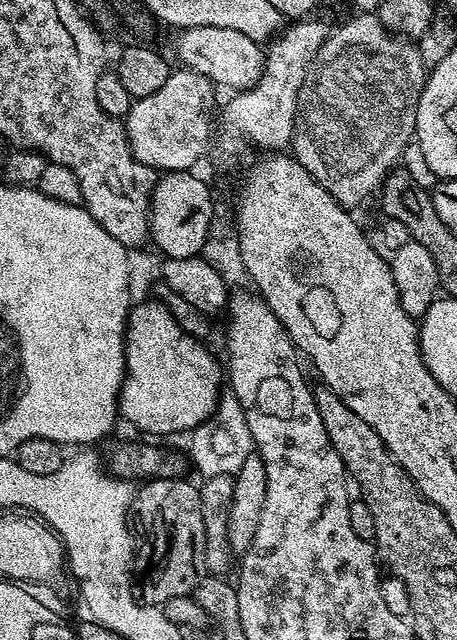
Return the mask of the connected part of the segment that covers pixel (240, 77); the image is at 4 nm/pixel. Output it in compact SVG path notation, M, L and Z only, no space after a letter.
M186 26L178 29L177 58L182 67L201 73L218 87L226 86L229 92L251 89L260 80L265 68L266 51L251 36L235 32L235 28L214 26Z

